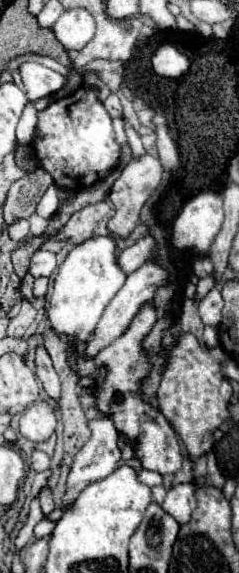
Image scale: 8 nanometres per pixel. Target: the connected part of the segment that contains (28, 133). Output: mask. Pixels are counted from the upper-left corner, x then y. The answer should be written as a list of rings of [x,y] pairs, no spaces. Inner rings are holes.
[[[30,102],[18,122],[18,128],[16,128],[16,138],[18,138],[18,144],[30,144],[36,136],[36,126],[38,126],[38,110],[34,108],[34,104]]]

